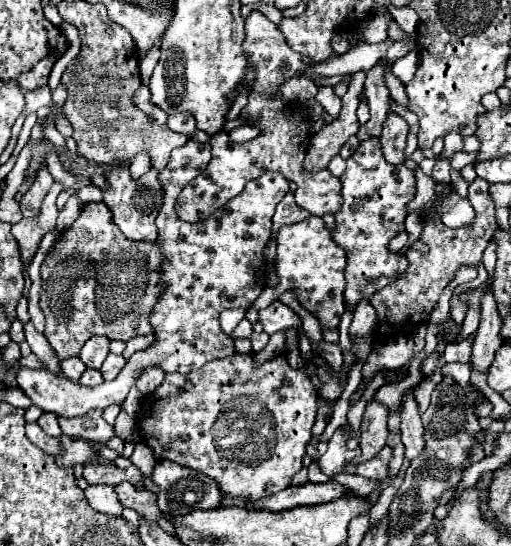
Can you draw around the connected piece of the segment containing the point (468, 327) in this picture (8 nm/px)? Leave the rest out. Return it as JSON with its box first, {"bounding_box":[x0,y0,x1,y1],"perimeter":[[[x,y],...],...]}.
{"bounding_box":[454,289,482,343],"perimeter":[[[476,289],[476,291],[468,297],[468,313],[466,313],[464,323],[462,323],[460,335],[456,337],[454,343],[458,343],[460,339],[464,339],[464,337],[468,337],[468,335],[472,335],[472,333],[476,331],[478,321],[480,321],[480,317],[478,317],[478,297],[480,297],[480,295],[482,295],[482,289]]]}

